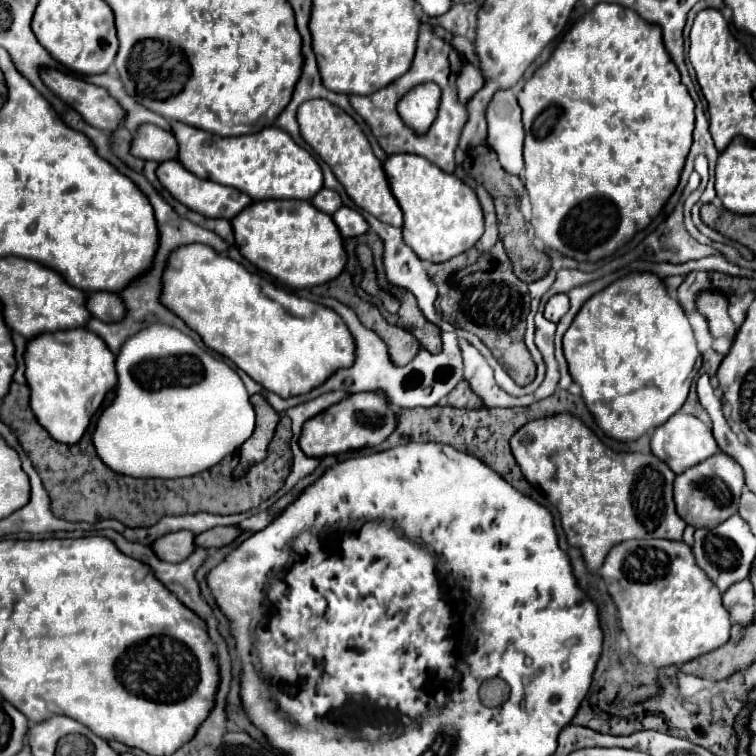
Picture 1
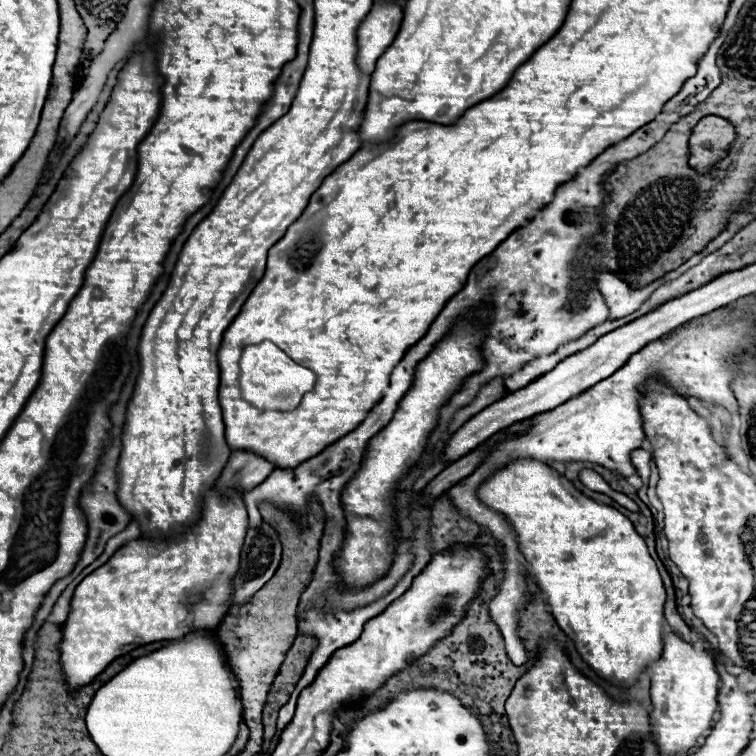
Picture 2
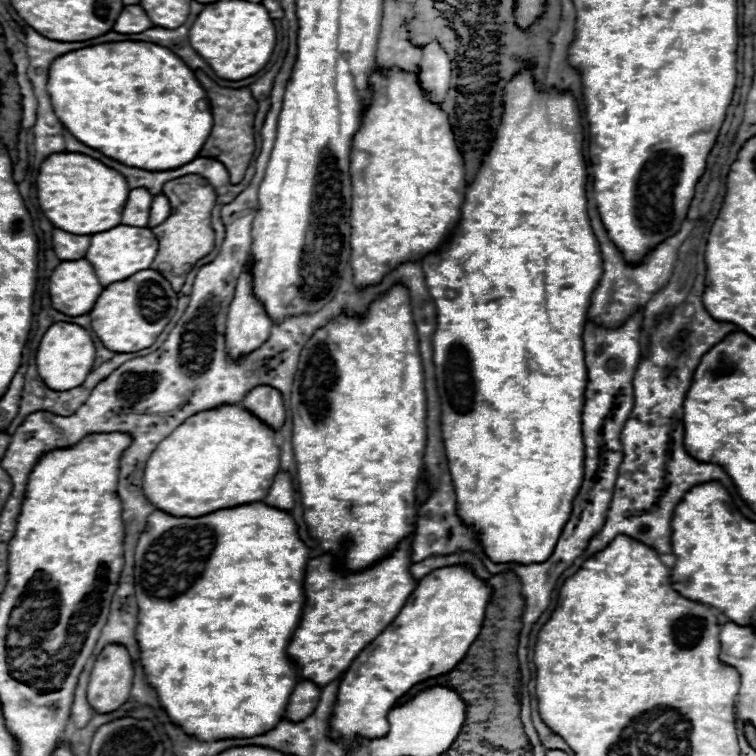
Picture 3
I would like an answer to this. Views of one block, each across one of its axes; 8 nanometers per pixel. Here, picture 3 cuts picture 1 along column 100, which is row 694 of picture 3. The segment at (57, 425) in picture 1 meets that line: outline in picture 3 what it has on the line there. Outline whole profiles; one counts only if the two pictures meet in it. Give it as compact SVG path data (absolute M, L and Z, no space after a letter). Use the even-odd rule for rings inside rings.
M454 564L424 576L410 600L406 600L406 608L394 618L394 624L382 636L376 636L366 646L366 652L346 670L342 688L338 688L338 708L334 708L334 736L344 738L346 744L356 734L370 738L386 736L386 714L396 706L396 700L414 684L450 672L464 658L482 630L490 598L492 588L474 576L472 566Z

